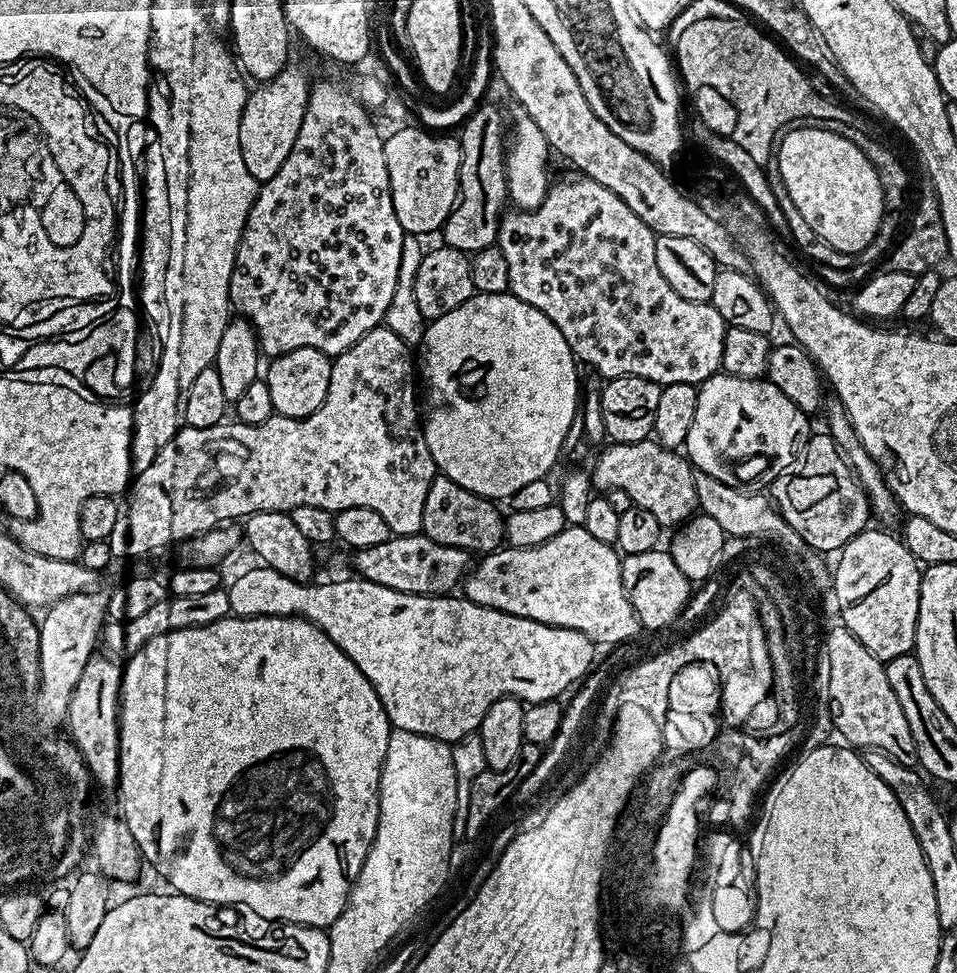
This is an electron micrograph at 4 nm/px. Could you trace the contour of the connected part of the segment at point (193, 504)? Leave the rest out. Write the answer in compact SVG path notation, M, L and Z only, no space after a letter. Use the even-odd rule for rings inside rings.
M381 326L370 330L362 338L358 338L358 342L354 342L354 346L350 346L350 350L346 350L338 357L332 360L332 369L330 370L330 390L326 390L326 398L322 402L322 406L318 406L318 410L314 410L314 414L309 416L303 416L302 418L290 418L289 416L277 416L273 415L266 422L261 424L242 424L239 422L225 422L222 424L215 424L214 426L206 426L205 428L190 428L187 426L181 427L177 431L174 438L168 439L166 446L160 448L160 453L154 458L154 462L150 462L144 465L138 475L133 479L130 485L130 491L127 493L128 504L123 505L118 522L114 525L114 531L111 532L108 544L112 551L113 557L119 558L120 556L124 560L132 560L135 556L144 556L147 552L156 552L159 548L168 548L171 544L179 545L181 542L187 542L194 536L200 536L203 532L208 532L211 528L219 528L227 525L229 522L240 522L249 516L253 516L256 512L286 512L291 514L298 506L322 506L322 510L330 510L331 512L341 512L346 510L350 506L366 506L370 510L375 510L377 514L382 514L382 518L386 518L386 526L390 526L390 530L397 536L414 536L417 535L422 529L422 506L426 506L426 494L430 490L433 480L438 475L438 469L434 458L430 454L430 446L426 446L426 438L424 437L424 429L422 427L422 408L416 405L416 376L418 380L418 368L412 365L412 352L413 349L402 338L394 332L394 330Z

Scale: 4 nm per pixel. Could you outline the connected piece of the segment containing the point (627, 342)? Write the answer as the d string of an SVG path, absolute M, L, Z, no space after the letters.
M572 174L569 180L560 180L557 184L555 181L549 187L540 208L532 211L509 211L500 221L498 247L502 254L506 254L506 266L510 270L508 291L522 302L534 306L534 310L542 310L542 314L546 314L546 318L550 318L550 322L554 322L554 326L562 330L562 338L566 338L570 350L581 365L589 364L598 375L608 380L623 376L637 376L652 380L661 386L674 382L686 382L699 386L723 369L722 350L729 327L724 323L722 314L714 310L712 303L690 302L682 298L682 294L678 294L674 286L666 282L666 278L662 278L662 270L658 270L656 257L656 238L656 233L652 232L649 226L630 210L630 206L618 194L614 194L613 190L606 189L601 183L592 181L588 176Z

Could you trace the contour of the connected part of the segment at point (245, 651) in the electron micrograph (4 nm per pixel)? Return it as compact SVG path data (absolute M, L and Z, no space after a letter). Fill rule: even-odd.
M229 615L218 622L210 622L210 626L194 626L186 630L174 630L166 634L158 634L158 638L150 638L146 646L142 646L138 651L131 653L127 657L128 665L125 663L122 668L122 679L120 682L120 804L124 807L122 819L130 826L130 834L134 834L134 842L138 842L141 857L148 860L168 879L167 887L173 893L189 896L195 900L204 900L207 904L222 904L225 906L241 906L245 904L249 908L247 911L252 916L261 916L273 922L283 922L285 924L305 924L311 928L329 929L332 923L342 914L342 910L348 901L348 895L352 889L352 881L362 870L366 854L372 848L372 843L378 830L380 821L380 771L386 758L386 746L393 729L388 723L388 715L374 690L374 686L346 658L346 654L318 626L302 616L233 616Z

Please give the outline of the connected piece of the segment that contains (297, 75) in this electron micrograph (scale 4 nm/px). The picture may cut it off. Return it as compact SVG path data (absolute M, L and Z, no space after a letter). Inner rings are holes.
M289 66L281 70L272 80L263 81L259 86L253 87L248 94L248 101L242 110L242 122L238 126L238 142L242 146L242 162L246 162L246 170L254 174L254 178L261 182L274 178L286 162L290 150L294 146L294 138L298 138L298 130L302 126L302 118L306 114L310 79L300 68Z

